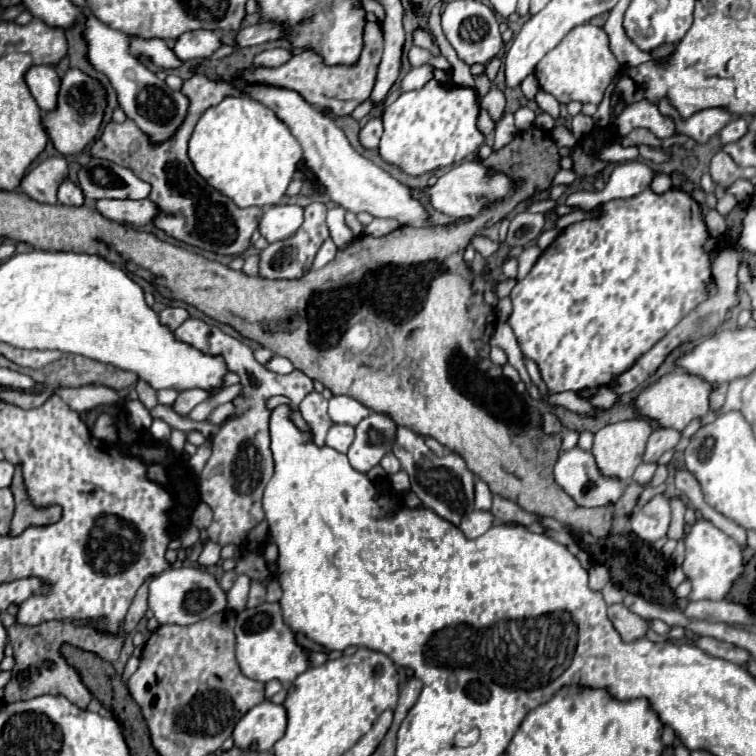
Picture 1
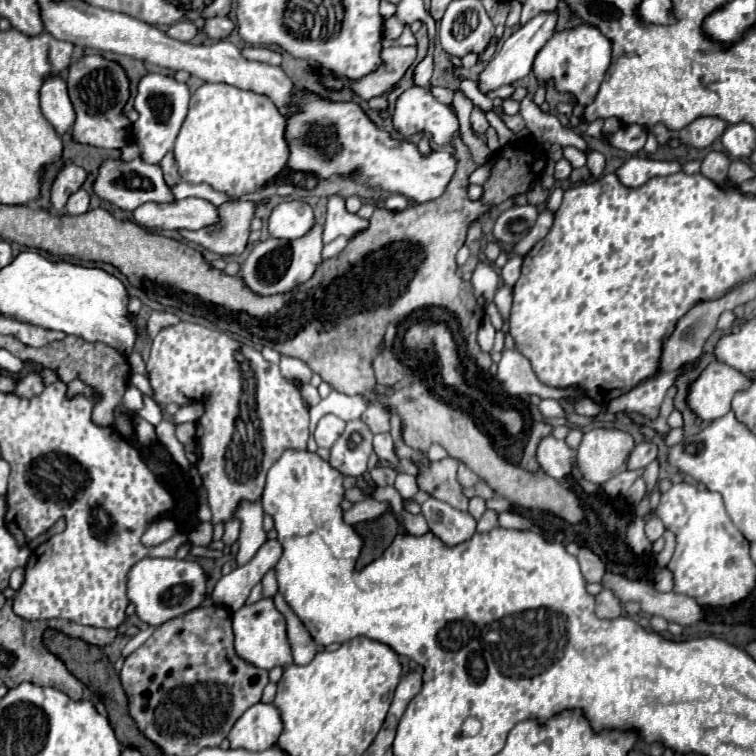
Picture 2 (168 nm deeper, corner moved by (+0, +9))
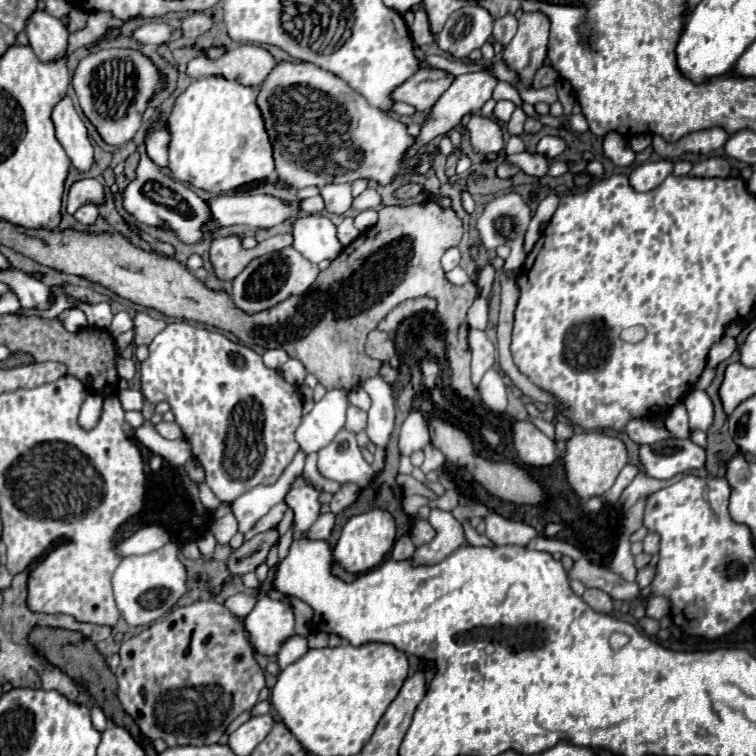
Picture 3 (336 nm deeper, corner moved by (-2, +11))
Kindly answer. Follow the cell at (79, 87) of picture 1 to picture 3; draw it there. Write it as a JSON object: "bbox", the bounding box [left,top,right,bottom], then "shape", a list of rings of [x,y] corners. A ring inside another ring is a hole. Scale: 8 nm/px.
{"bbox":[72,48,168,146],"shape":[[[108,48],[92,52],[80,60],[72,86],[86,118],[96,126],[102,140],[112,146],[122,146],[140,130],[144,110],[154,96],[168,86],[168,80],[142,52],[130,48]]]}

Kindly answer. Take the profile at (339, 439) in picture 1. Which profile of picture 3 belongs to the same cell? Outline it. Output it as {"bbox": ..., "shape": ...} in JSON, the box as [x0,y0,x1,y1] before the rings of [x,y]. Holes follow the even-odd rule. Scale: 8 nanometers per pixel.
{"bbox":[296,388,348,454],"shape":[[[334,388],[314,404],[314,408],[302,418],[300,428],[296,428],[296,442],[304,454],[318,452],[334,440],[334,436],[344,428],[348,410],[348,390]]]}

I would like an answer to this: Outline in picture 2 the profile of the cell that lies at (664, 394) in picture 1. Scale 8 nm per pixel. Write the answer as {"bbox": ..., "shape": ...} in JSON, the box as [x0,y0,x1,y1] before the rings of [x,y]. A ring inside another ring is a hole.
{"bbox":[686,362,748,420],"shape":[[[710,362],[700,376],[690,382],[686,404],[700,420],[716,420],[730,410],[732,396],[744,390],[748,382],[742,372],[722,362]]]}

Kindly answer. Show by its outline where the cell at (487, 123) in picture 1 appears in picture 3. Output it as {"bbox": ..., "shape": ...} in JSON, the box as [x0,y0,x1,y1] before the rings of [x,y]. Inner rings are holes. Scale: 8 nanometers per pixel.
{"bbox":[466,114,504,156],"shape":[[[472,114],[470,122],[466,124],[466,130],[468,130],[468,138],[470,138],[472,148],[476,152],[484,154],[484,156],[488,156],[492,152],[498,152],[504,146],[502,130],[500,130],[498,122],[492,120],[492,118]]]}

